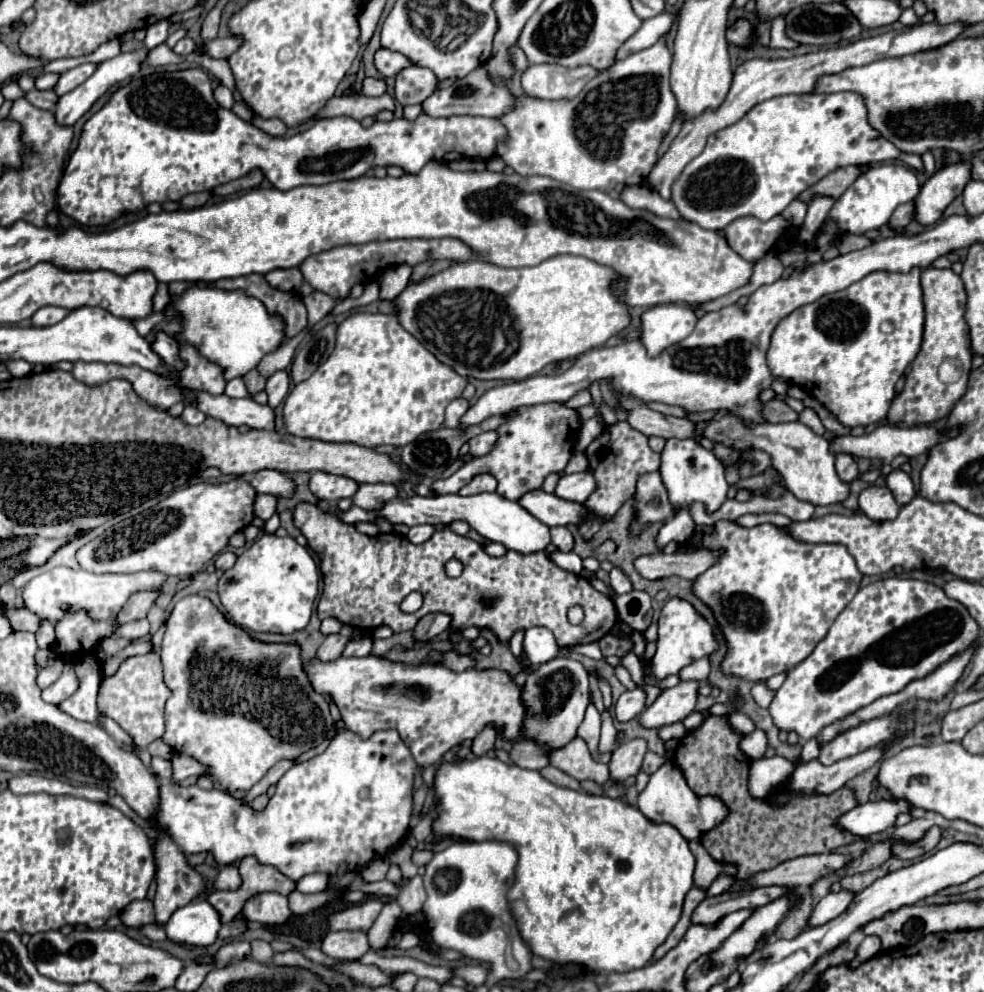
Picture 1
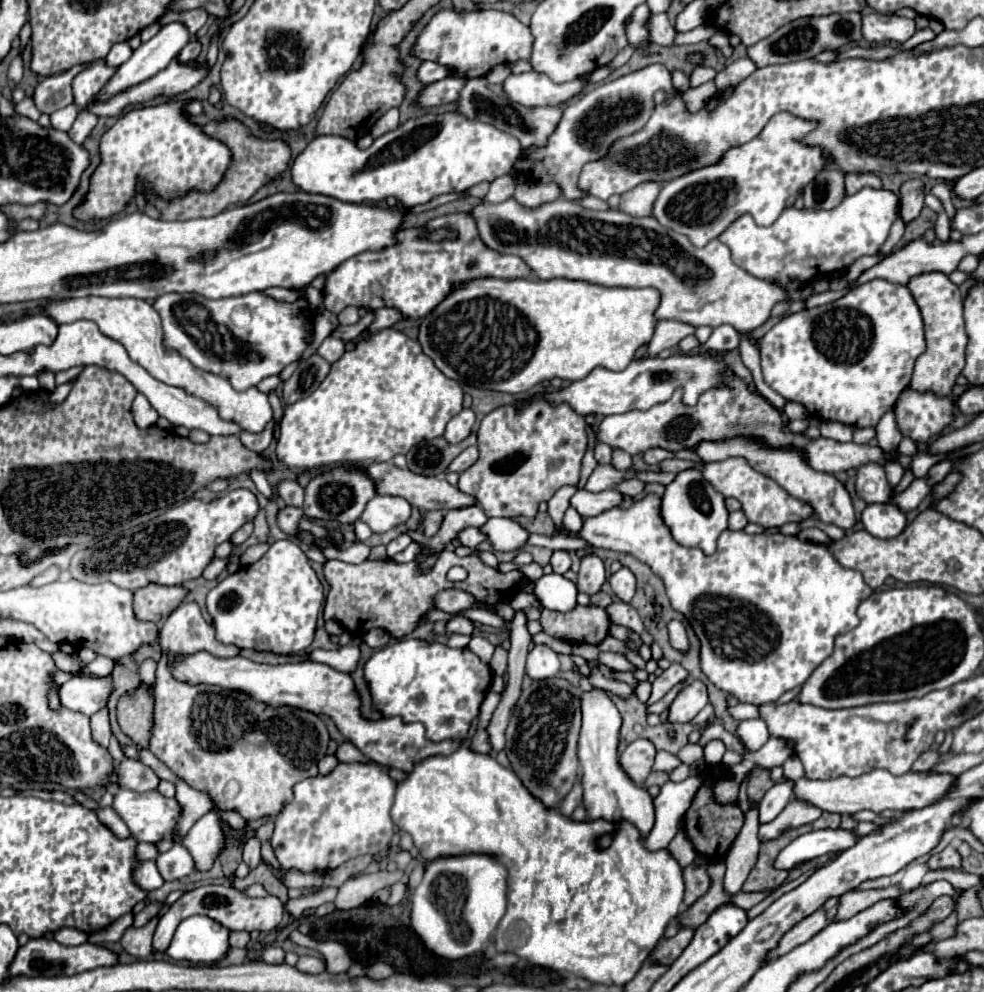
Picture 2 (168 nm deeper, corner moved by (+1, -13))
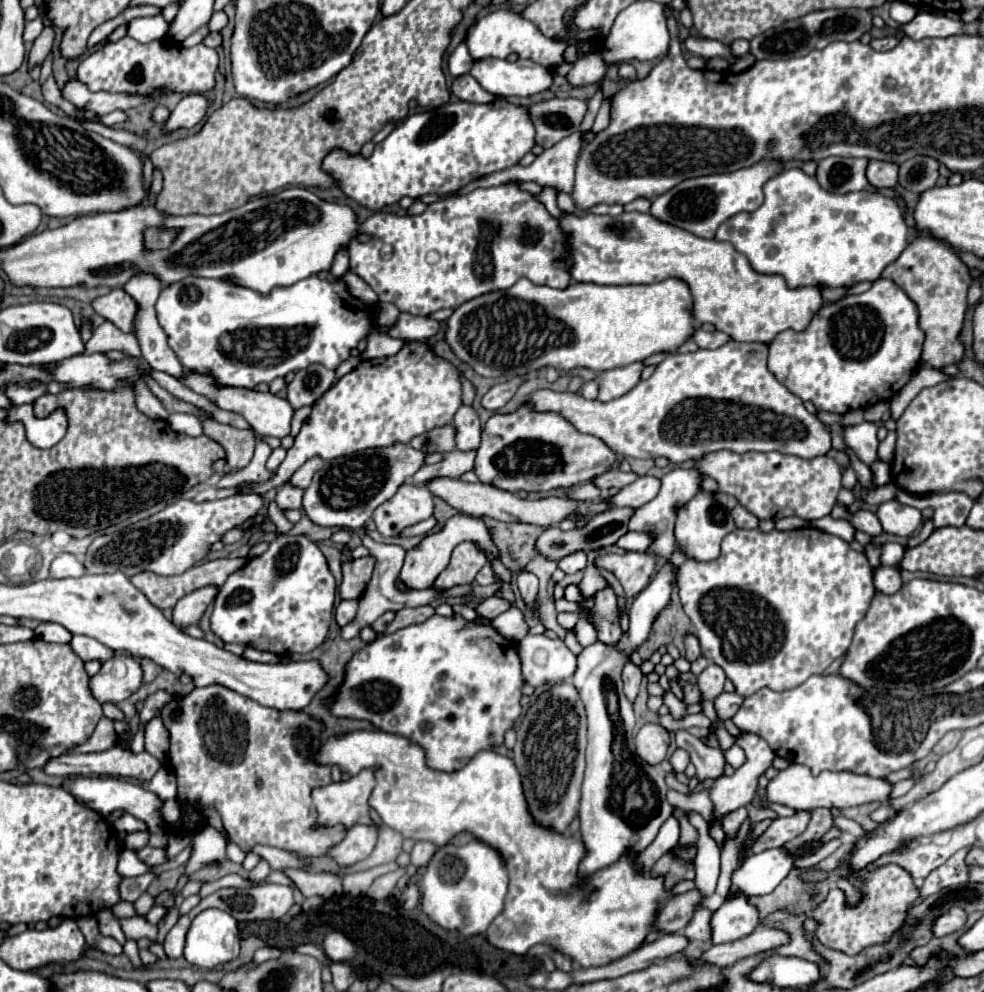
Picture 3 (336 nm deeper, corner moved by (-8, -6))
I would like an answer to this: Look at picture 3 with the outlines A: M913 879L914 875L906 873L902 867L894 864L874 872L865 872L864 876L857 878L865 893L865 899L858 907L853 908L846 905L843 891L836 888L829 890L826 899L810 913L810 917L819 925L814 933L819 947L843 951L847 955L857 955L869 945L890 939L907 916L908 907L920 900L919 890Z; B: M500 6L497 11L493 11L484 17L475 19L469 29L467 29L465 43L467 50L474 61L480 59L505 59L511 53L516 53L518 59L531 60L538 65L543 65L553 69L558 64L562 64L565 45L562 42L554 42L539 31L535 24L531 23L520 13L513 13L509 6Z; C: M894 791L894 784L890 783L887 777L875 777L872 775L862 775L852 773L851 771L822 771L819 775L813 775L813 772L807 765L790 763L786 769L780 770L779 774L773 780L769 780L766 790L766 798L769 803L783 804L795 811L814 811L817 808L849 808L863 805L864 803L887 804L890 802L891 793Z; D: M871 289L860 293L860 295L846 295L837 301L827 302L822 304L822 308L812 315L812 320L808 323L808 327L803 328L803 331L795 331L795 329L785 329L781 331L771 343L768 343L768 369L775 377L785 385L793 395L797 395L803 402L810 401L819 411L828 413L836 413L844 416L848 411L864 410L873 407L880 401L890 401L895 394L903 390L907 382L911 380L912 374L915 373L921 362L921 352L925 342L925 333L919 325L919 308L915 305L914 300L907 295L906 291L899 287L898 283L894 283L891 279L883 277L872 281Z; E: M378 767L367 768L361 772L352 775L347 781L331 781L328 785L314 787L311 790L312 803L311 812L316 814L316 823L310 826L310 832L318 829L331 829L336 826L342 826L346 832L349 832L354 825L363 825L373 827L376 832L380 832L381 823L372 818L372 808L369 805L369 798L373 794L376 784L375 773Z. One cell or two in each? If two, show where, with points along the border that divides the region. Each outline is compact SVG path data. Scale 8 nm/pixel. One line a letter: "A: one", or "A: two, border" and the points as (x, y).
A: one
B: one
C: one
D: one
E: one

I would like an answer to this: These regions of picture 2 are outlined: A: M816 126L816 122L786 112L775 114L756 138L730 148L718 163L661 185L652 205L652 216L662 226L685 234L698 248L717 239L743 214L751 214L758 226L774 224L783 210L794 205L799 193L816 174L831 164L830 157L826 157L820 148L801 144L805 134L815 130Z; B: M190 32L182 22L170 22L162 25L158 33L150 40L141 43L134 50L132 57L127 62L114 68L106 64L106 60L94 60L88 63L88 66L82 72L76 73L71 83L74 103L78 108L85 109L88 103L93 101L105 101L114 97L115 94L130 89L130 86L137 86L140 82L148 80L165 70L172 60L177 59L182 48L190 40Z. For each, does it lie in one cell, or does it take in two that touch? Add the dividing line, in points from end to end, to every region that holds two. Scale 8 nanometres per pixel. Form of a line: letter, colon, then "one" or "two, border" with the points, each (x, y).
A: one
B: two, border (117, 68), (105, 84), (93, 100)

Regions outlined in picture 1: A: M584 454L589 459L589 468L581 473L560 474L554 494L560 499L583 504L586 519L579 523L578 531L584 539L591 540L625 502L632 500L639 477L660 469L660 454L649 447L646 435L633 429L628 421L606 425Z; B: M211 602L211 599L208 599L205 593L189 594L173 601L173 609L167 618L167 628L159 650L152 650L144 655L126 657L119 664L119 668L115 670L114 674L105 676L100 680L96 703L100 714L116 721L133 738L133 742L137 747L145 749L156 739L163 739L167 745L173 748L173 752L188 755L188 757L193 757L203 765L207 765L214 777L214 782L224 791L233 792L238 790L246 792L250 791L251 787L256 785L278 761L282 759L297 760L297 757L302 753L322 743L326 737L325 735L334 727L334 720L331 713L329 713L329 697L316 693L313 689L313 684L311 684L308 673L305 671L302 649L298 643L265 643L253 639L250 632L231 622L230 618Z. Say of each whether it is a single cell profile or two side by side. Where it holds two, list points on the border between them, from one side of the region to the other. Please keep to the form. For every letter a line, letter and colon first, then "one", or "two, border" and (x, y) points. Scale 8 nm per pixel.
A: two, border (586, 471), (594, 479), (595, 488), (583, 503)
B: two, border (158, 650), (163, 669), (163, 680), (171, 694), (164, 705), (164, 733), (162, 738)

